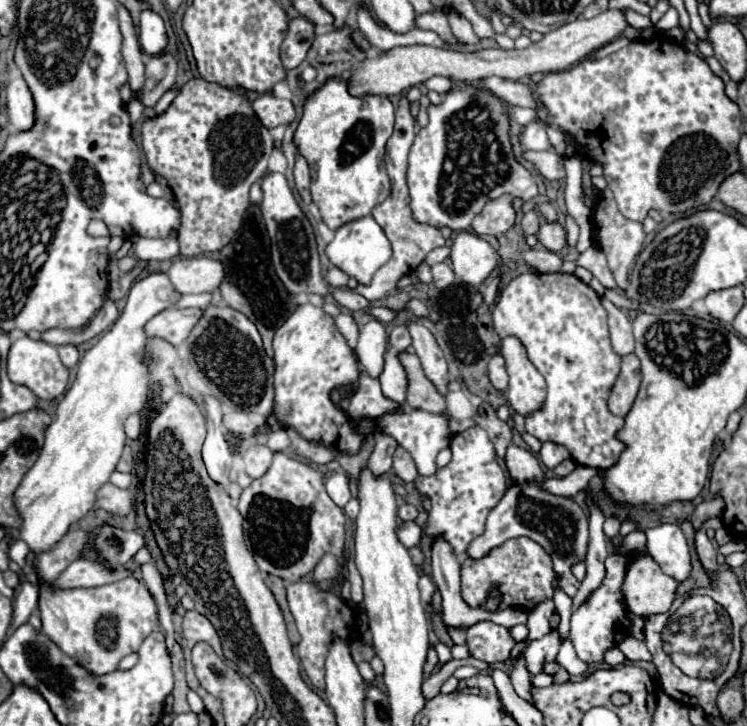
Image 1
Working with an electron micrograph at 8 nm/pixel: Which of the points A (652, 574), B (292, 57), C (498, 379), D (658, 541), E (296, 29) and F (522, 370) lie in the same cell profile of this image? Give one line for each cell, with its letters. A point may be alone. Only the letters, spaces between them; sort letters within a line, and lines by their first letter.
A
B E
C
D
F

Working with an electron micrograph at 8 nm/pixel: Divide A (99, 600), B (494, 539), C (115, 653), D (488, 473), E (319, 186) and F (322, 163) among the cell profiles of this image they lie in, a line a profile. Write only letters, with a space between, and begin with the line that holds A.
A C
B
D
E F

